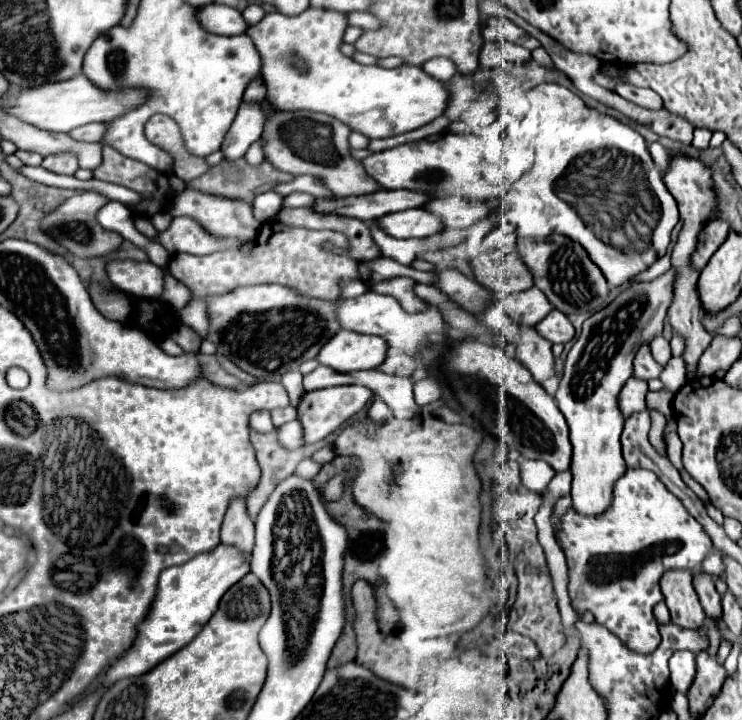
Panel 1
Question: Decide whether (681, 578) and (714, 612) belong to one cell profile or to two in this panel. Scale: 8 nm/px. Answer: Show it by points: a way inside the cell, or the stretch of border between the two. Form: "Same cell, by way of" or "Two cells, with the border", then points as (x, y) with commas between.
Two cells, with the border (694, 571), (693, 586), (696, 590), (696, 593), (698, 594), (700, 603), (702, 604), (707, 620)

